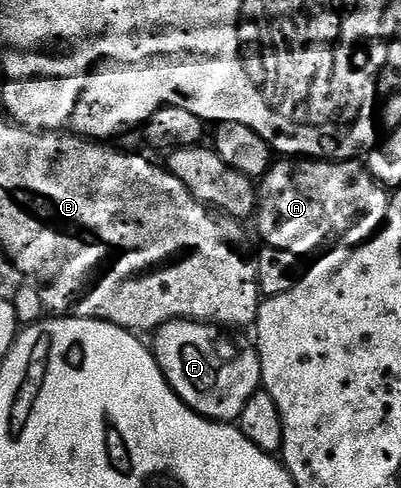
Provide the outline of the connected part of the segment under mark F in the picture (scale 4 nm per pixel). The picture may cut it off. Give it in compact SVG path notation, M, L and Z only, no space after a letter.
M167 321L155 330L150 348L168 386L188 408L210 421L236 423L242 407L250 403L250 395L261 388L260 357L255 344L232 342L224 333L227 332L221 326L203 321Z

